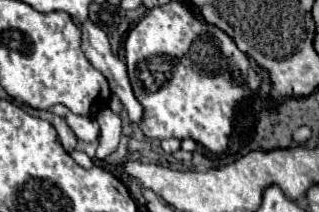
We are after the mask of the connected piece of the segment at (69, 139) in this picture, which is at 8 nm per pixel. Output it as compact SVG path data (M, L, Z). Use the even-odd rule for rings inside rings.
M41 110L41 112L39 112L39 116L41 116L43 120L49 120L49 122L57 128L59 142L63 144L63 148L65 148L67 152L73 152L73 150L75 150L75 144L77 144L77 138L75 138L73 130L67 126L67 122L65 122L63 118L59 118L59 116L51 114L51 112L45 112L45 110Z

